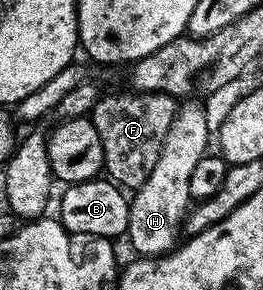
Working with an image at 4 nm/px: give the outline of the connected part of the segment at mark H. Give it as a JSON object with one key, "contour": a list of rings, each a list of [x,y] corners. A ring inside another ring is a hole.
{"contour":[[[188,100],[179,107],[174,124],[170,124],[170,132],[166,136],[166,144],[162,148],[162,156],[158,156],[158,164],[154,164],[154,172],[134,191],[128,208],[128,232],[126,241],[137,251],[137,255],[155,258],[169,254],[181,241],[182,227],[193,201],[190,192],[190,175],[198,160],[209,153],[208,146],[208,114],[201,103]]]}

